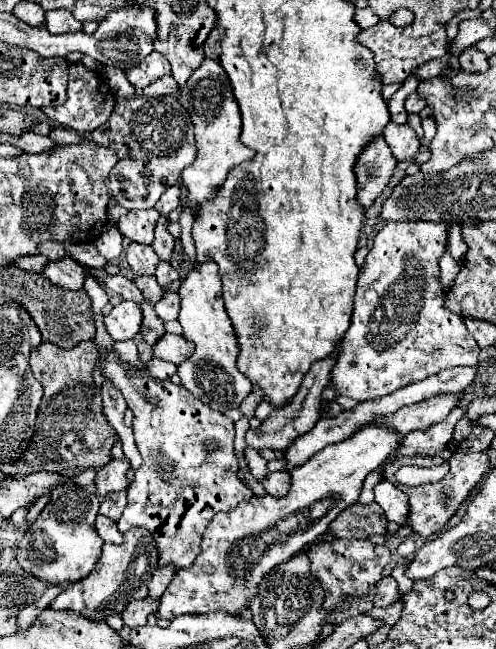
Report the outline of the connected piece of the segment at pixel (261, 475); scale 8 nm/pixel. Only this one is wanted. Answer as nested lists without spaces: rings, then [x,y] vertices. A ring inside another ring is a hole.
[[[246,448],[246,450],[244,450],[244,458],[246,458],[246,462],[248,462],[250,472],[256,476],[259,482],[262,482],[262,480],[266,478],[266,460],[264,460],[264,458],[258,454],[258,450],[254,450],[254,448]]]

